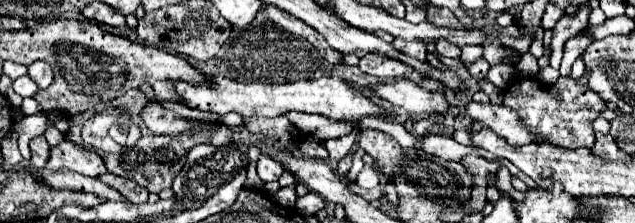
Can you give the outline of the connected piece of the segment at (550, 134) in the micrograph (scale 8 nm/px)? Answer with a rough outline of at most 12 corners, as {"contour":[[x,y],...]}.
{"contour":[[516,76],[504,106],[570,150],[594,144],[606,102],[580,80]]}

